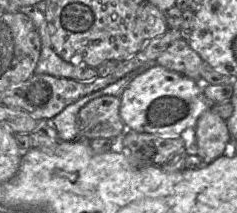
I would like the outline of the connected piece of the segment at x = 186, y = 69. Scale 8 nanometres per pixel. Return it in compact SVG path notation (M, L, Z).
M184 38L171 43L156 59L156 63L170 71L201 82L200 56L189 46Z

